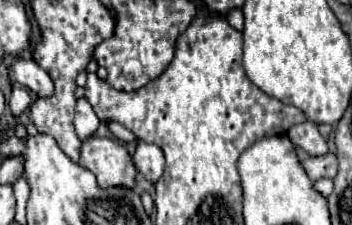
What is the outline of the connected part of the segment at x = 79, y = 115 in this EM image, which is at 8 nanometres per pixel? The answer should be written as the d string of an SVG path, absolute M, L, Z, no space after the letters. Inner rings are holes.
M83 97L77 101L77 109L75 109L75 131L81 139L91 137L99 127L99 117L95 115L95 111L91 109L91 103Z

